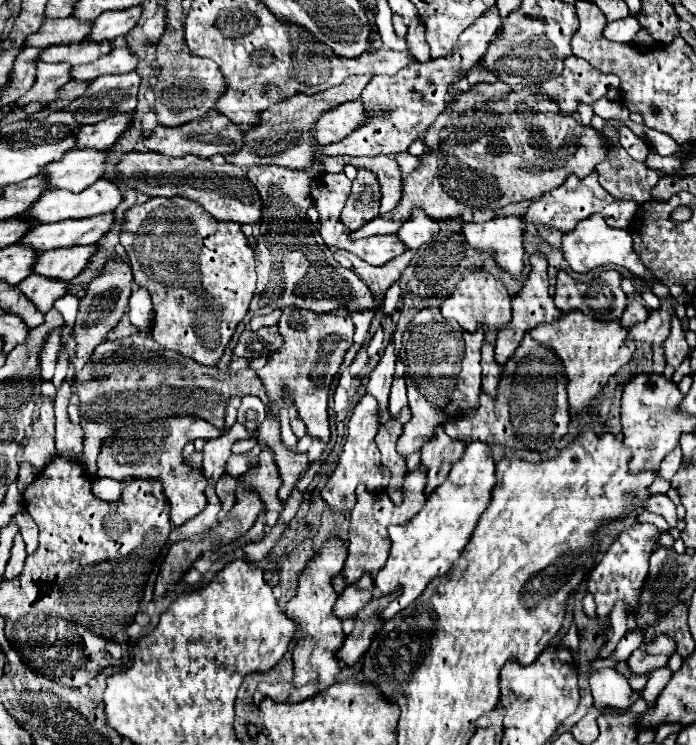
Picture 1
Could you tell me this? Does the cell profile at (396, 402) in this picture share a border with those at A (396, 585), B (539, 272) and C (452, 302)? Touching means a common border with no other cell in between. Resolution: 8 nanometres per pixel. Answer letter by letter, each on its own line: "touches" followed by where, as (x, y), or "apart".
A: apart
B: apart
C: apart

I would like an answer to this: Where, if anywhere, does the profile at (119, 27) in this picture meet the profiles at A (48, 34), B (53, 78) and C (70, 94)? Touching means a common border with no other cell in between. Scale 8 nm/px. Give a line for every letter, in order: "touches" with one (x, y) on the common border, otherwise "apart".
A: touches (87, 31)
B: apart
C: apart

